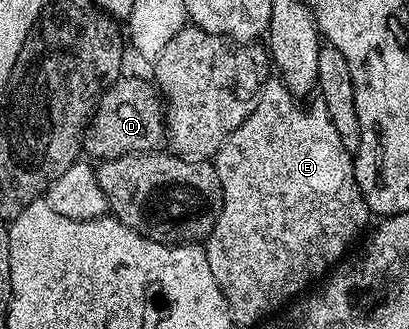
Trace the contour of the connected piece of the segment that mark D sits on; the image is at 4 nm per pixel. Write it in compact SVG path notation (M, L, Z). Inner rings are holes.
M123 75L110 85L91 112L82 135L83 150L98 157L99 162L111 161L129 153L153 153L163 144L166 132L164 98L153 80Z

